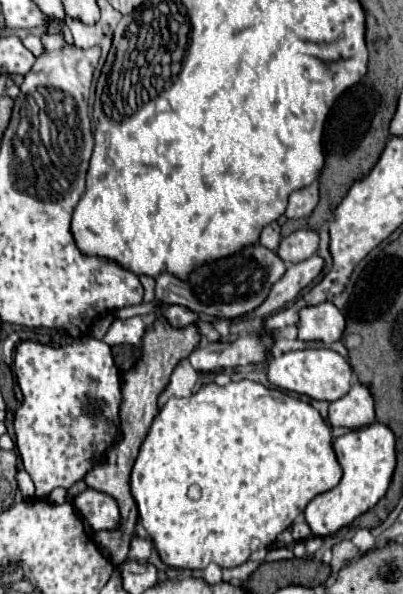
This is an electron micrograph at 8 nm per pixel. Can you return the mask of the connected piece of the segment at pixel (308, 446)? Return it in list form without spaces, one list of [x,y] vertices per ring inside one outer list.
[[[239,380],[239,382],[229,382],[227,386],[217,386],[215,382],[209,382],[209,384],[203,384],[197,392],[193,392],[187,398],[171,396],[167,400],[167,404],[155,416],[153,426],[151,426],[145,442],[141,444],[137,462],[135,462],[130,476],[130,490],[137,502],[139,516],[143,520],[143,528],[151,536],[155,550],[159,552],[159,558],[163,560],[163,564],[173,566],[173,568],[187,568],[187,570],[203,570],[209,564],[217,564],[221,568],[235,568],[235,566],[241,566],[249,558],[251,542],[257,542],[259,548],[267,548],[269,544],[273,544],[277,534],[281,534],[285,528],[289,528],[293,524],[293,520],[305,510],[305,506],[317,494],[323,494],[339,484],[341,466],[335,458],[331,444],[333,444],[331,428],[311,404],[297,400],[281,390],[265,388],[259,382]]]

